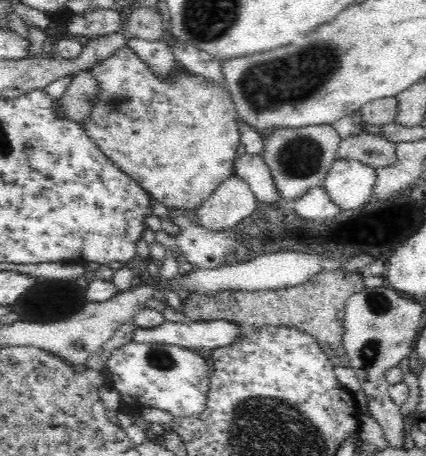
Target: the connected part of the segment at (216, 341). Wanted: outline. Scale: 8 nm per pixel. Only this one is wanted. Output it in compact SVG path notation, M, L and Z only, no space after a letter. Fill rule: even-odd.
M223 319L212 321L173 323L166 321L159 327L142 329L136 327L132 341L135 343L153 343L175 345L195 351L204 347L215 350L231 345L243 335L244 327L231 324Z

